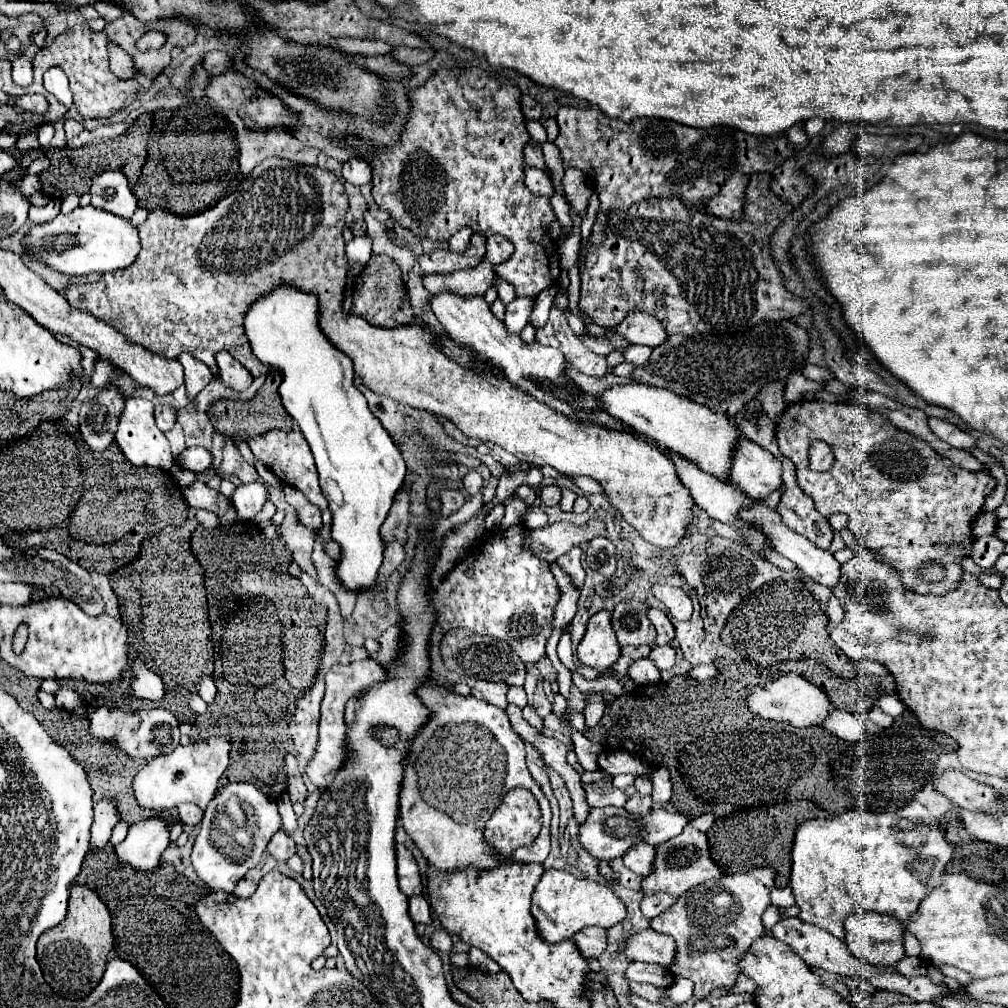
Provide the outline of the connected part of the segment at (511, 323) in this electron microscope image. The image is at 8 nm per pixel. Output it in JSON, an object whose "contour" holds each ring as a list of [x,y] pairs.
{"contour":[[[513,299],[513,301],[507,305],[503,323],[505,323],[505,329],[507,329],[511,335],[519,335],[519,333],[521,333],[521,329],[523,329],[525,323],[529,321],[531,307],[533,307],[533,303],[529,303],[529,299]]]}

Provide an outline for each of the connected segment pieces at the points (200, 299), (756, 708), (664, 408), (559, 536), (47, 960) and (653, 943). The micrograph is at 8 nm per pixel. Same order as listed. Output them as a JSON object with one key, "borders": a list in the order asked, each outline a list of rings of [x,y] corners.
{"borders":[[[[271,157],[259,163],[233,193],[219,199],[213,207],[201,211],[199,215],[181,217],[163,209],[149,211],[147,219],[137,225],[141,251],[133,265],[109,271],[101,277],[101,281],[95,283],[71,285],[65,297],[75,309],[87,311],[97,319],[113,325],[131,343],[143,345],[145,349],[161,357],[177,359],[181,351],[187,351],[203,361],[214,377],[219,378],[215,355],[219,351],[229,351],[249,369],[253,377],[259,377],[265,375],[269,367],[259,363],[243,335],[245,307],[249,307],[249,303],[257,299],[257,295],[269,291],[269,287],[275,287],[277,283],[293,283],[295,287],[301,287],[303,291],[315,293],[319,297],[321,329],[325,329],[325,335],[337,349],[353,359],[355,375],[359,375],[365,387],[369,387],[373,393],[395,399],[401,405],[437,413],[453,421],[467,437],[497,443],[519,457],[519,461],[551,465],[563,475],[593,477],[605,487],[605,495],[609,495],[611,505],[619,509],[627,523],[631,523],[631,527],[637,529],[649,543],[657,547],[675,547],[681,541],[685,529],[689,527],[693,499],[677,479],[671,461],[661,455],[661,451],[657,451],[651,443],[623,431],[565,417],[563,413],[553,411],[543,403],[529,399],[525,391],[513,387],[511,383],[505,383],[505,379],[497,379],[481,363],[461,365],[453,361],[437,345],[437,335],[433,335],[425,327],[405,325],[395,329],[377,329],[357,315],[345,315],[341,309],[347,273],[345,241],[341,235],[345,227],[345,213],[347,193],[341,181],[331,171]]],[[[787,673],[787,675],[781,675],[777,681],[771,681],[763,687],[749,687],[747,707],[751,713],[755,713],[761,719],[787,721],[795,727],[811,727],[811,725],[819,725],[821,719],[825,719],[825,715],[831,709],[831,701],[819,687],[815,687],[807,679]]],[[[643,383],[611,387],[599,399],[613,417],[625,421],[625,425],[637,435],[657,445],[669,447],[671,451],[697,463],[705,473],[711,473],[713,477],[727,479],[729,455],[735,447],[735,441],[741,437],[739,427],[729,421],[727,415],[717,415],[707,407],[701,407],[699,403],[673,395],[673,391],[649,387]]],[[[593,519],[583,527],[555,523],[541,529],[529,529],[527,537],[531,539],[531,551],[539,551],[539,559],[553,563],[559,555],[565,555],[575,545],[591,541],[593,537],[607,537],[607,531],[599,519]]],[[[73,885],[69,895],[67,917],[57,927],[45,931],[37,941],[37,961],[43,969],[45,981],[51,985],[55,993],[63,995],[65,991],[73,991],[75,995],[75,981],[79,981],[79,999],[83,999],[101,981],[107,963],[107,953],[111,949],[113,933],[107,905],[95,891],[81,885]]],[[[653,929],[633,933],[625,941],[625,955],[631,961],[659,963],[661,967],[669,967],[673,963],[673,951],[675,951],[673,939]]]]}

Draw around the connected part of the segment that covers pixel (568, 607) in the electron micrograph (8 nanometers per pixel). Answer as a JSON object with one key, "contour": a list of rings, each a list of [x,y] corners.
{"contour":[[[553,563],[551,565],[551,571],[557,579],[557,585],[561,589],[561,599],[555,607],[555,613],[553,613],[553,631],[557,629],[563,629],[567,623],[573,621],[575,617],[575,611],[577,611],[577,599],[579,599],[579,591],[575,587],[571,587],[569,583],[569,577]]]}

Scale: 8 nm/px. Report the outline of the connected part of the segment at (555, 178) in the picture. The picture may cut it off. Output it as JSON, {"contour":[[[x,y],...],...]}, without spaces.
{"contour":[[[549,141],[541,144],[541,147],[545,163],[547,167],[551,170],[551,180],[553,187],[558,193],[565,195],[565,193],[563,193],[563,188],[561,185],[561,179],[564,175],[565,170],[562,165],[560,152],[554,143],[551,143]]]}

